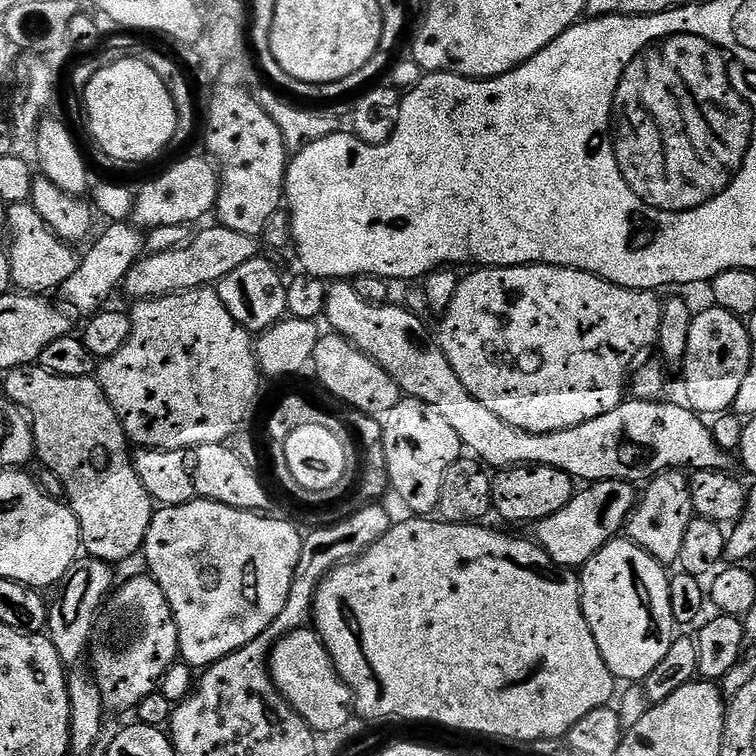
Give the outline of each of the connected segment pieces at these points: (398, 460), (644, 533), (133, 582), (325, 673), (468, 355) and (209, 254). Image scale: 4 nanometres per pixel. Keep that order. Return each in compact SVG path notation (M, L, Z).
M402 398L390 411L383 413L380 420L384 445L386 446L386 466L390 470L390 488L409 508L409 513L420 518L428 518L438 509L438 498L442 494L442 478L446 470L461 459L462 445L458 434L446 423L446 418L426 406L426 402Z
M680 470L661 472L659 476L651 477L647 481L645 492L639 493L636 507L628 517L626 525L627 539L632 540L650 558L665 566L675 565L682 554L682 541L686 539L686 526L694 518L688 476Z
M147 574L141 576L132 576L124 585L117 587L112 595L108 597L101 613L94 633L94 639L90 645L90 660L92 656L92 668L90 667L90 675L95 680L98 690L102 694L102 702L105 709L109 713L112 712L128 712L131 713L142 702L142 698L146 698L151 692L157 691L160 687L160 680L166 674L166 670L170 670L170 666L177 663L180 654L180 647L178 646L178 626L174 614L170 610L170 602L166 602L166 594L162 594L162 586L158 586L158 582L153 580Z
M311 627L286 634L272 647L268 672L282 698L311 726L313 732L325 734L350 724L350 718L354 716L354 697L336 675L328 649Z
M527 264L526 266L514 266L513 268L482 268L477 267L467 277L461 279L455 296L452 297L447 312L443 313L440 324L440 336L438 343L444 351L444 357L450 362L454 374L490 410L498 414L502 422L510 422L518 430L527 432L557 432L578 426L582 422L590 422L610 410L614 410L623 404L626 399L626 381L637 363L636 355L655 345L658 338L658 326L660 325L661 297L655 291L643 292L633 288L623 288L617 284L606 282L594 274L586 274L582 270L573 268L559 268L549 264Z
M219 226L203 228L196 230L201 232L193 231L184 243L177 244L174 248L156 250L148 254L152 256L145 255L137 260L124 275L122 292L133 296L133 301L139 302L191 292L193 288L216 286L222 278L226 278L226 274L238 270L238 266L243 266L261 255L262 244L255 236Z

